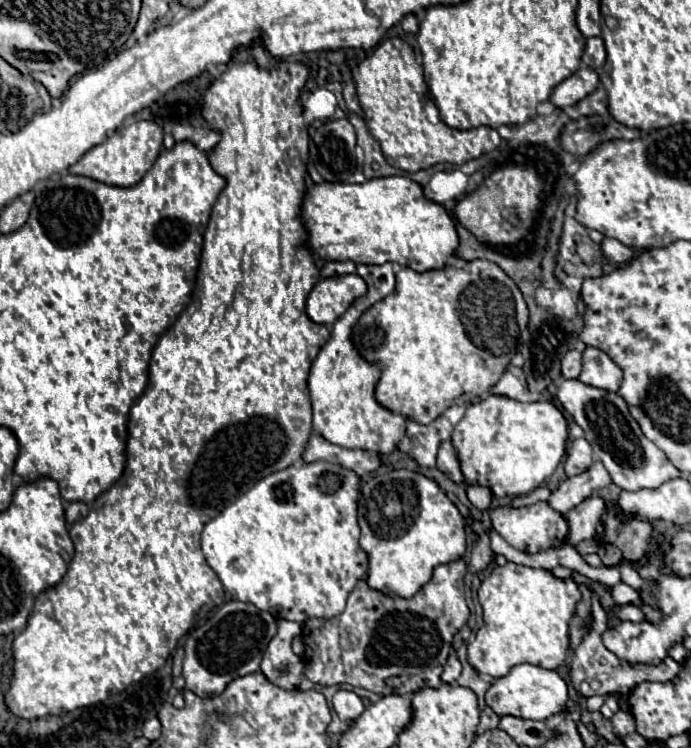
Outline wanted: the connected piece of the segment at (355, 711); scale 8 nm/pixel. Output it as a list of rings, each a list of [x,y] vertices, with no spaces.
[[[337,690],[335,692],[335,696],[333,696],[333,708],[335,708],[337,716],[341,720],[345,720],[345,722],[355,720],[365,710],[361,698],[355,692],[349,692],[349,690]]]

